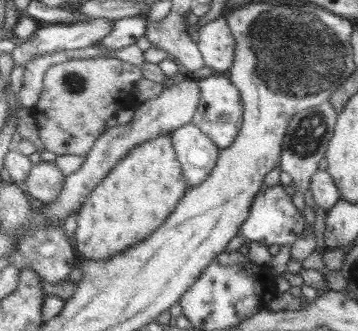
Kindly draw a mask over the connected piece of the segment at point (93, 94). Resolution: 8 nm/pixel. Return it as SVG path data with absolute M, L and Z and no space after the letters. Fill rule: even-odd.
M98 56L52 65L44 75L40 98L32 108L44 149L57 156L86 156L107 128L106 121L115 118L118 110L125 109L124 100L134 98L134 84L142 78L141 67L118 58Z

